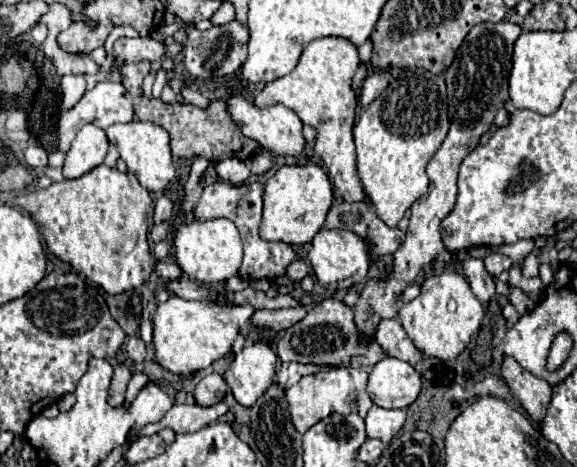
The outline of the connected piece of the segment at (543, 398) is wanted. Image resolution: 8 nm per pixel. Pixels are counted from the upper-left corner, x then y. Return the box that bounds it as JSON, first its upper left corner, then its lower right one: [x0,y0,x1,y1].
[501,356,551,420]

